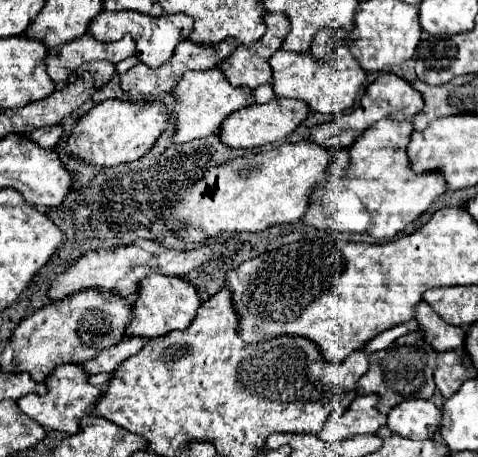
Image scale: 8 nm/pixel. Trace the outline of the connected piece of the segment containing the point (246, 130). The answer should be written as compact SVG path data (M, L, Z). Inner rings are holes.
M274 97L264 105L250 105L250 107L244 107L242 111L234 111L230 117L226 117L218 135L220 135L220 141L232 149L256 149L288 137L306 119L308 111L310 109L298 99Z

